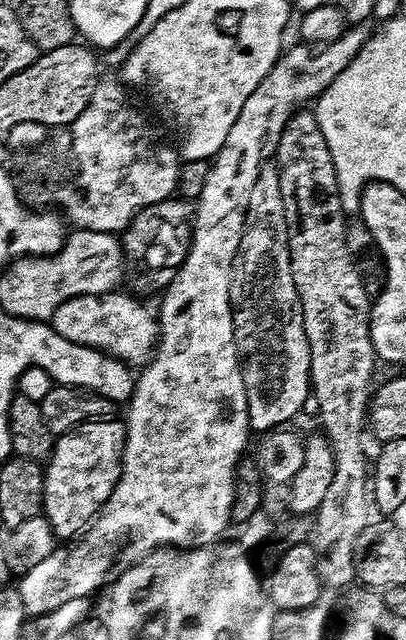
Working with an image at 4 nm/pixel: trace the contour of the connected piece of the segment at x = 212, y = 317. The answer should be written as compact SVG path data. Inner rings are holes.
M362 24L351 25L334 42L319 45L315 50L306 44L297 44L298 46L292 47L291 50L289 47L279 57L276 65L270 69L268 76L264 76L264 80L260 80L260 84L256 84L252 96L248 96L248 100L244 100L244 108L240 108L240 116L236 116L236 124L232 124L231 130L228 131L228 140L224 140L224 144L218 149L217 154L214 155L210 162L208 180L204 180L204 188L198 193L198 197L193 203L190 246L186 250L185 258L181 259L179 266L182 267L175 272L174 279L167 284L166 291L162 294L162 303L156 306L158 345L154 347L150 361L141 367L140 373L142 375L140 373L137 375L134 383L134 392L131 394L128 403L130 411L127 412L126 418L124 417L126 446L122 450L120 480L116 484L112 496L108 496L108 500L102 505L102 509L94 515L93 522L82 531L77 540L63 545L66 546L63 550L62 547L54 549L46 559L40 560L40 564L31 566L25 571L26 575L23 576L22 583L17 583L16 589L20 592L27 615L34 616L34 614L39 614L39 616L45 616L52 613L56 608L60 608L60 604L68 604L68 600L94 596L94 593L101 586L103 588L109 587L124 571L132 568L140 559L147 558L152 551L158 550L161 546L193 548L217 543L223 537L221 534L225 532L226 525L231 525L232 519L230 513L232 512L232 504L234 503L234 476L238 473L238 464L247 453L246 445L249 444L250 437L252 437L246 389L244 388L244 380L242 379L242 363L238 360L238 349L236 348L236 340L234 339L234 321L232 320L232 312L230 311L230 269L234 267L234 257L240 248L240 236L244 232L246 213L248 212L248 200L252 200L252 187L255 186L256 176L260 176L264 163L275 157L278 141L282 135L282 129L286 126L286 121L290 119L291 114L295 110L306 104L309 98L310 101L317 99L326 86L332 84L332 80L336 80L336 76L340 76L340 72L344 72L344 68L348 68L348 64L360 52L362 45L366 43L368 37L368 30L365 30L366 28Z

